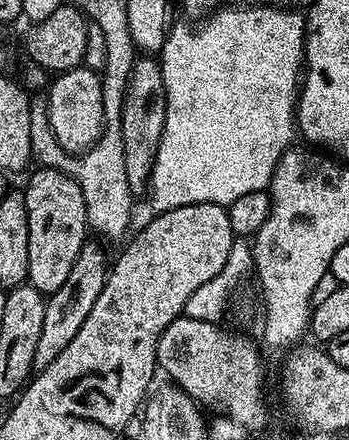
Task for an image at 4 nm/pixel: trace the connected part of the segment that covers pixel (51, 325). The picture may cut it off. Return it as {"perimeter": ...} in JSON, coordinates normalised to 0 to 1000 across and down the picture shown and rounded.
{"perimeter":[[[252,545],[235,559],[229,577],[218,582],[218,593],[206,600],[192,636],[135,680],[120,752],[109,766],[103,800],[97,800],[95,834],[100,839],[135,834],[172,809],[172,802],[183,800],[183,791],[195,786],[206,766],[218,764],[232,736],[241,736],[241,727],[275,691],[278,675],[295,661],[315,600],[309,586],[304,595],[289,559],[269,548],[275,545]]]}

